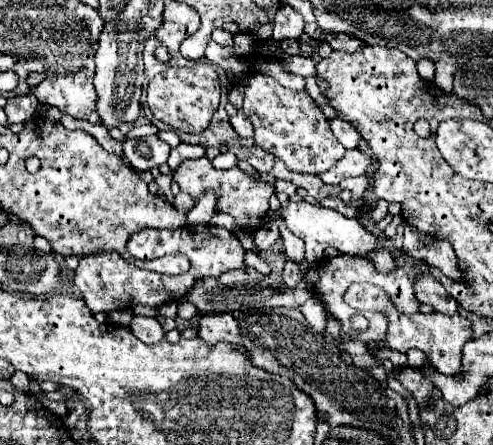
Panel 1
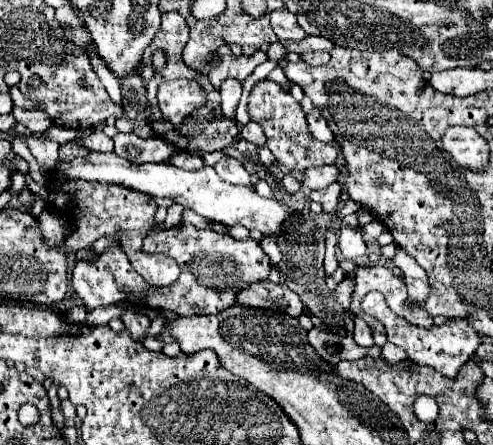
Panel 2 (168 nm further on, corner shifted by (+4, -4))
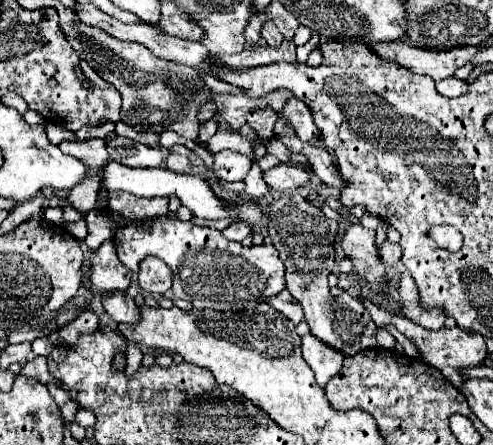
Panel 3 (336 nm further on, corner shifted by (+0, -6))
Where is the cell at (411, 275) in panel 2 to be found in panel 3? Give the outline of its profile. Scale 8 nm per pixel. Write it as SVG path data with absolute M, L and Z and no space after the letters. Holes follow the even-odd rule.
M384 241L380 245L380 257L382 257L382 263L384 265L396 265L402 257L402 249L398 243L390 243L390 241Z

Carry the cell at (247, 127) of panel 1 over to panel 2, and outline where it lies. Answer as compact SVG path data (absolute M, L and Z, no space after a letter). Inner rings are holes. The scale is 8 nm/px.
M248 123L248 125L244 125L244 127L242 127L242 137L244 137L246 141L258 145L258 147L262 147L264 141L266 141L266 139L264 139L264 133L262 133L262 127L260 127L258 123Z

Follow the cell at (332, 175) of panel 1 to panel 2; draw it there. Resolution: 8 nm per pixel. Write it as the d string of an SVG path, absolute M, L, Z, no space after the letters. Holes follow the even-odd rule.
M322 165L322 167L316 167L316 169L304 171L302 183L304 183L308 189L326 189L328 185L336 183L338 175L340 175L338 165Z

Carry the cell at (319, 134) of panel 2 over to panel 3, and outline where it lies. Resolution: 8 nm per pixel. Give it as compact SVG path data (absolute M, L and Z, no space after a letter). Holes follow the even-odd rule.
M294 97L288 99L280 115L284 115L284 121L290 123L290 127L296 131L296 135L298 135L300 141L304 141L304 143L318 141L320 131L316 129L314 121L312 121L310 109L302 101L298 101Z

